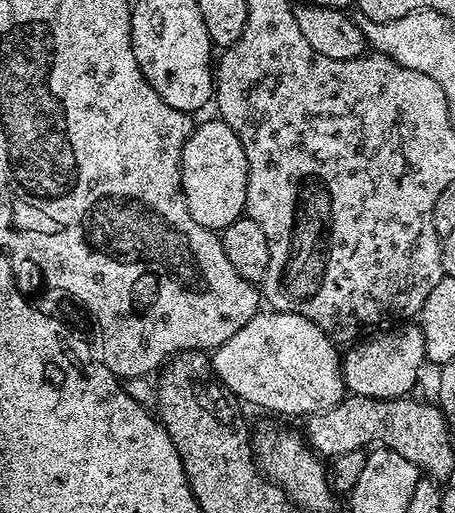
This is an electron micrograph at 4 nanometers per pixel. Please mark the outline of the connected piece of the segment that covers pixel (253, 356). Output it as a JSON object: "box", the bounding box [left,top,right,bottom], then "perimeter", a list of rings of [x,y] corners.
{"box":[212,310,347,417],"perimeter":[[[258,310],[227,342],[212,349],[213,374],[238,401],[278,412],[281,416],[308,417],[325,412],[347,395],[338,345],[313,320],[294,312]]]}

